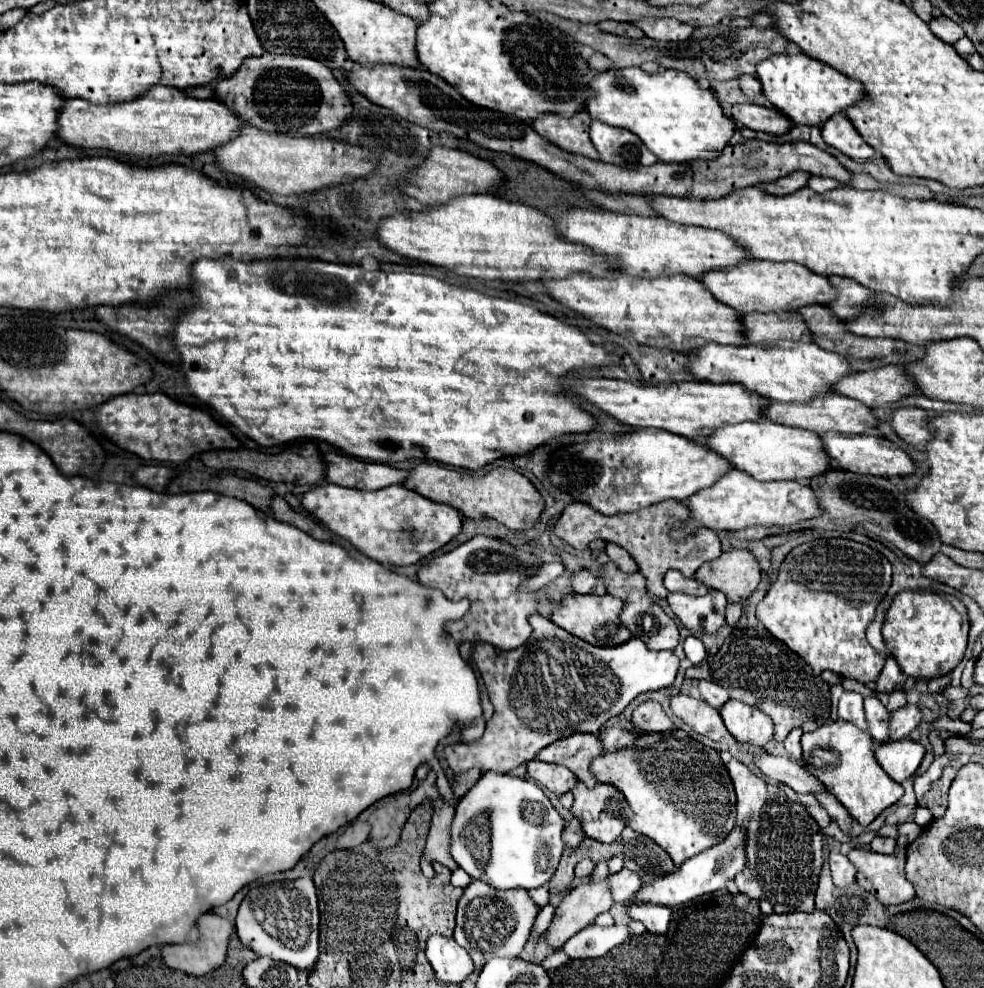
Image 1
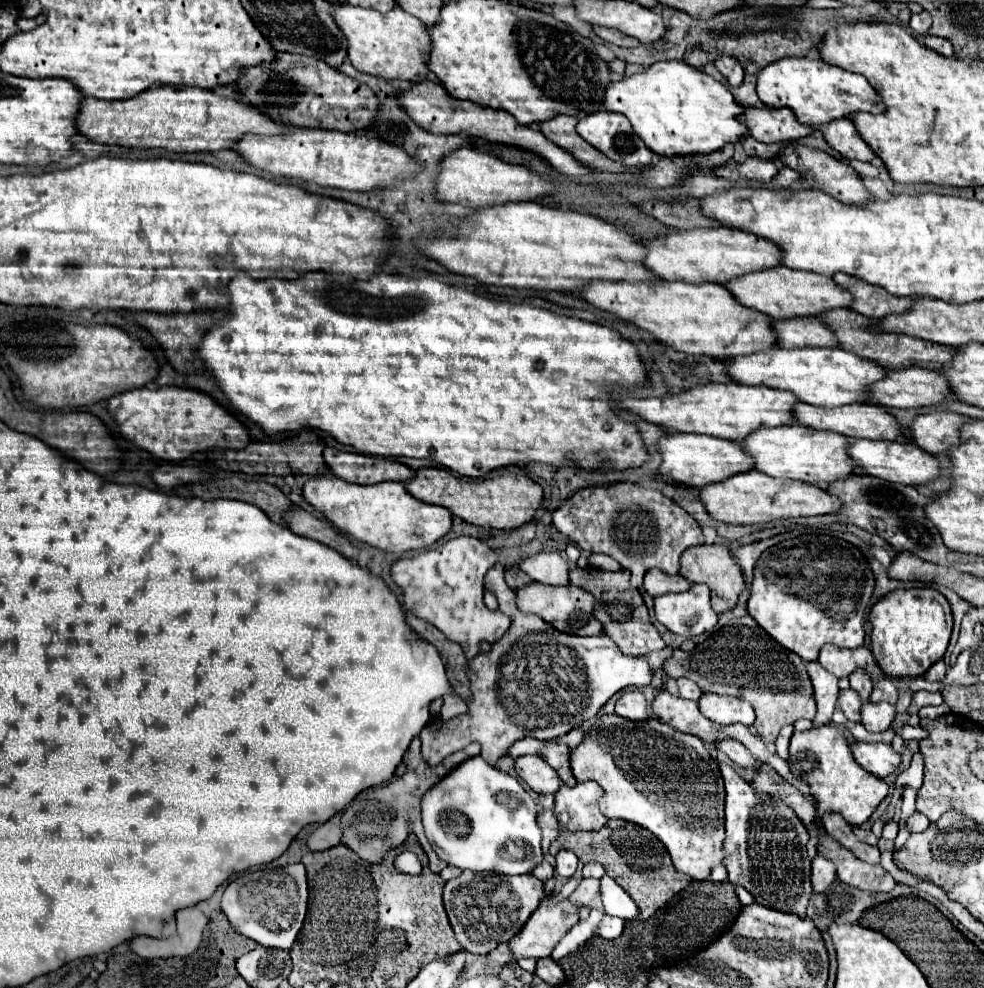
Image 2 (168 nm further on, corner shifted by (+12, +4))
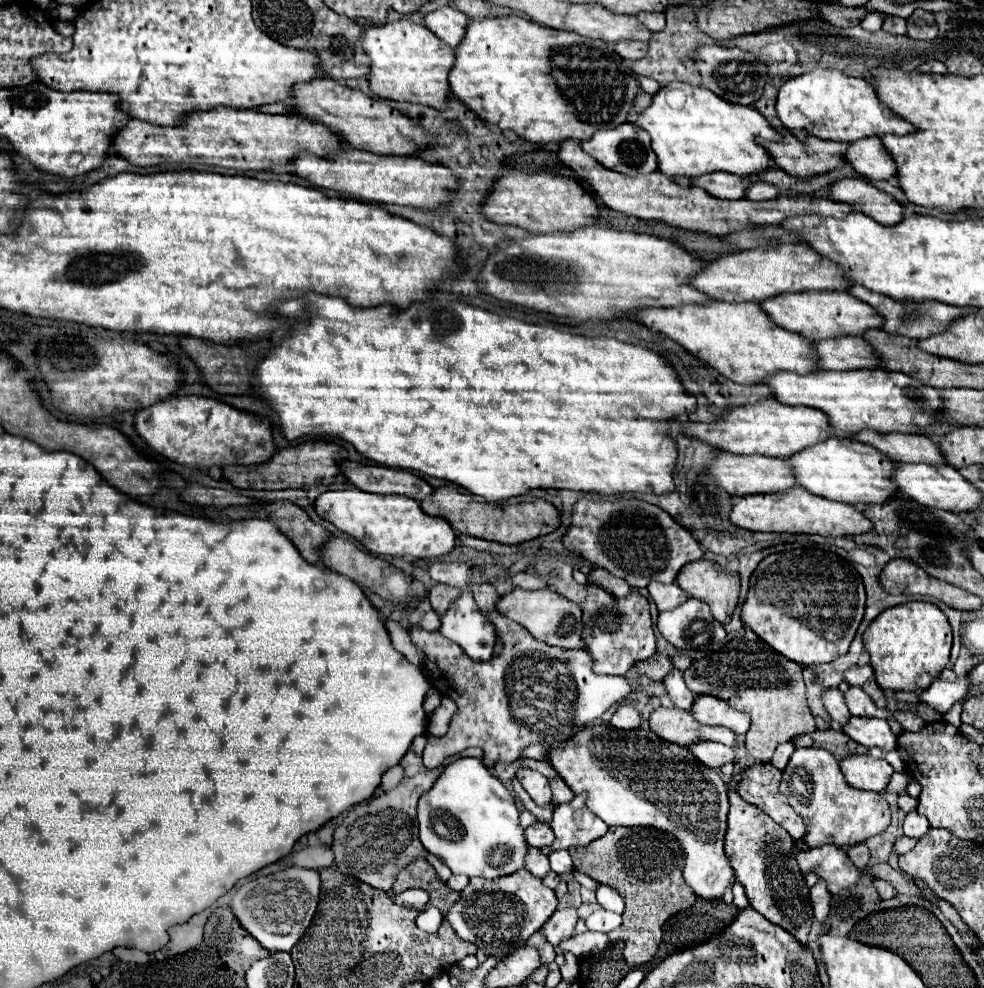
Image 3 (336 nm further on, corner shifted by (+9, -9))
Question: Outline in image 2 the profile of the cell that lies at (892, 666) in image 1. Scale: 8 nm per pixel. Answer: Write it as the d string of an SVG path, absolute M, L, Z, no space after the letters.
M858 669L858 671L854 671L848 679L850 679L850 687L852 687L854 691L858 691L864 701L868 701L870 693L872 693L872 679L870 679L870 675L868 675L866 671Z

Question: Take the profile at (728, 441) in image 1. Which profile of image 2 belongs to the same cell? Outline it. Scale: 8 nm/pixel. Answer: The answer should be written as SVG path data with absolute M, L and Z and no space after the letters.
M790 423L774 429L768 427L768 429L752 431L738 443L754 459L754 469L770 477L796 479L824 489L828 487L828 483L836 479L846 479L856 471L854 461L846 453L848 439L832 431L816 431L816 429L802 427L798 423Z

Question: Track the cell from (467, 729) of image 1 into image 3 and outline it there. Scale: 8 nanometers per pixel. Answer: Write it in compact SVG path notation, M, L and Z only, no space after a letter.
M443 696L441 706L435 708L431 712L431 716L429 716L427 734L431 734L431 736L445 736L445 732L449 728L449 722L451 722L451 718L453 718L455 712L457 712L457 704L451 698Z

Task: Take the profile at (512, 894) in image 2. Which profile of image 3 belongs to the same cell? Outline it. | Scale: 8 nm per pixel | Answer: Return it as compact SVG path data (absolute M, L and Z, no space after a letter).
M523 870L495 880L471 878L461 892L461 900L449 910L447 920L459 938L473 942L485 954L505 958L509 952L525 946L527 938L549 920L555 908L555 892L529 870Z

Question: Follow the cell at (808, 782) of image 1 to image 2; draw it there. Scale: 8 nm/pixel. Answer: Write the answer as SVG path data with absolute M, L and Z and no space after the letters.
M726 739L726 741L720 741L716 743L716 747L720 747L734 763L738 763L740 767L744 769L758 769L758 761L752 757L752 753L740 743L740 741L734 741L734 739Z

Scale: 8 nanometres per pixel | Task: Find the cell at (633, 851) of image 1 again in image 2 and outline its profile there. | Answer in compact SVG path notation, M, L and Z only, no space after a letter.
M610 819L602 831L578 831L578 833L570 833L570 831L560 831L558 839L550 845L550 855L554 857L558 851L568 849L572 853L576 853L576 857L582 863L590 863L590 861L598 861L604 865L606 873L624 889L628 891L630 897L636 899L636 905L640 909L640 917L638 919L648 919L650 915L654 915L668 899L672 899L678 891L686 889L690 883L688 875L682 875L674 869L670 855L666 853L664 845L646 829L622 821L622 819Z

